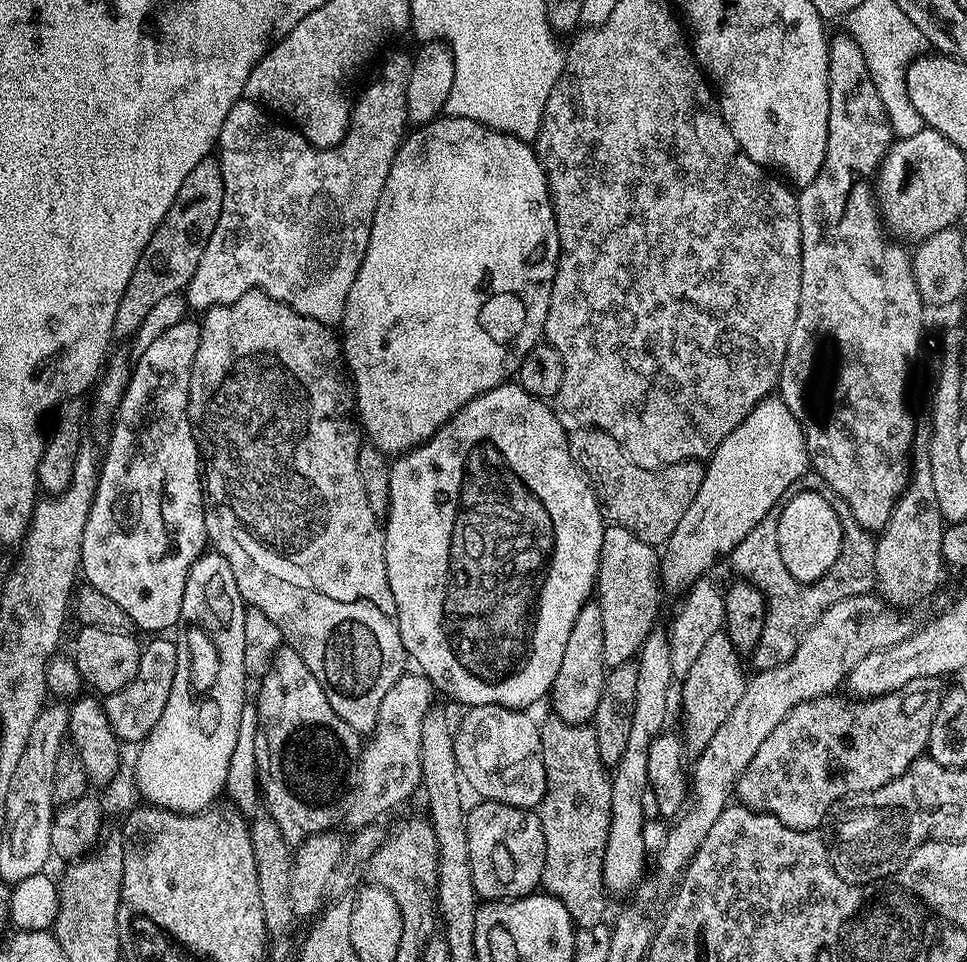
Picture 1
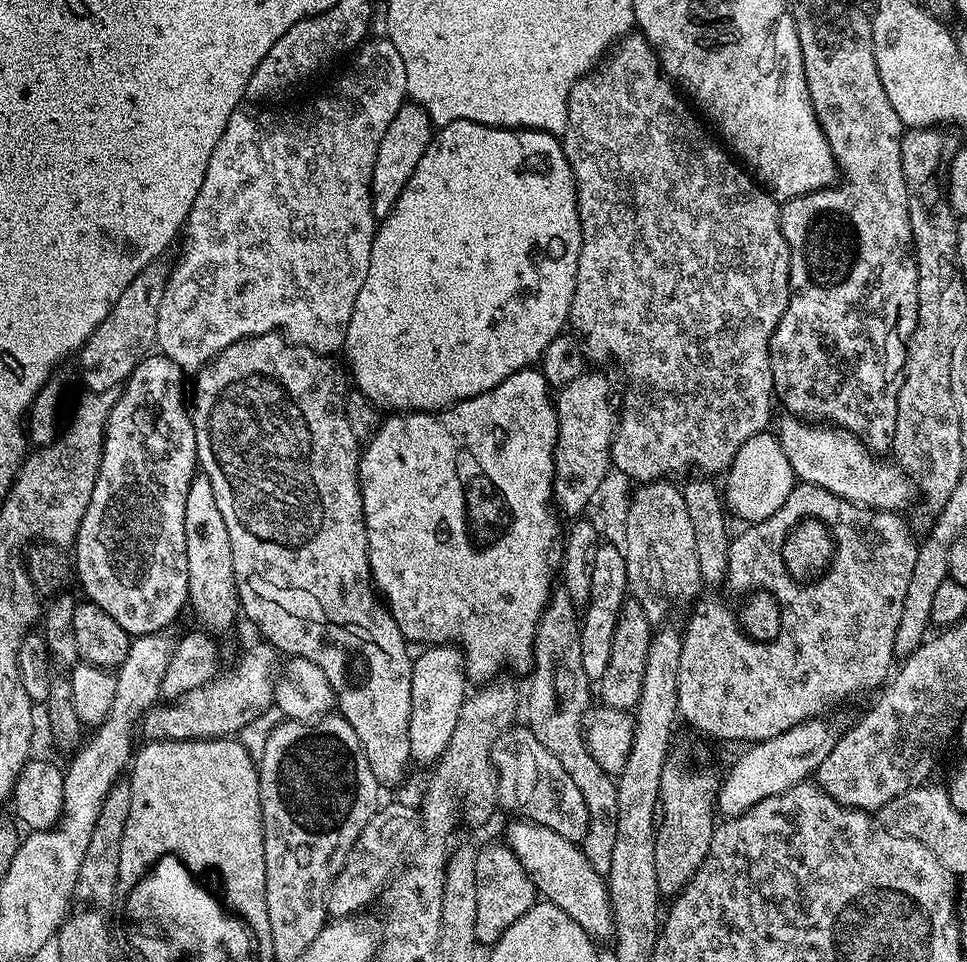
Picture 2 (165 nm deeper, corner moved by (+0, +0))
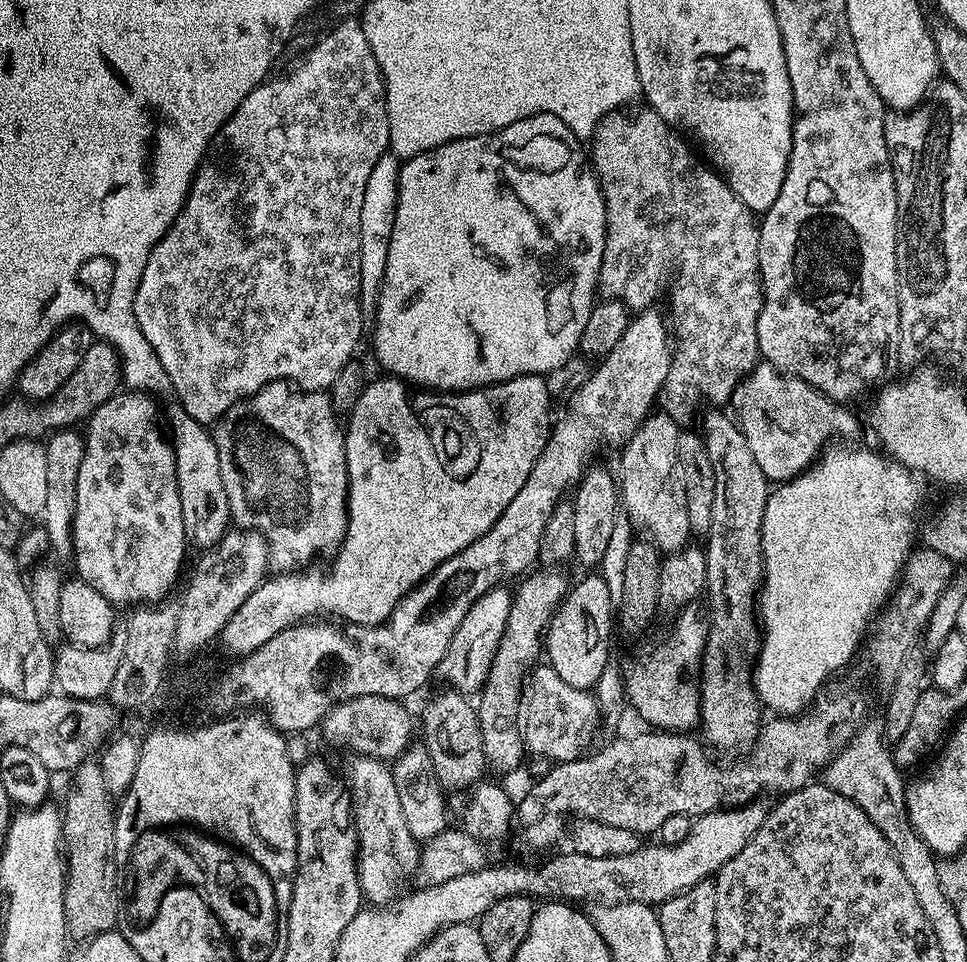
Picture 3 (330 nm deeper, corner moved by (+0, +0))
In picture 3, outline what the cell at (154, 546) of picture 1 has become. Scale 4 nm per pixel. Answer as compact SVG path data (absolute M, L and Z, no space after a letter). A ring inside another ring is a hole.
M117 391L115 396L111 396L94 414L86 421L88 432L84 436L84 457L82 466L78 466L78 490L76 491L76 509L74 510L74 522L72 523L72 556L76 560L75 575L81 580L85 580L102 598L106 598L114 606L120 604L132 604L131 606L148 606L153 602L160 602L164 596L176 584L176 579L180 576L180 567L184 564L184 548L186 541L184 538L184 519L182 518L182 502L178 498L178 482L176 481L176 455L172 452L171 443L160 433L160 424L156 421L156 404L147 391L124 392Z

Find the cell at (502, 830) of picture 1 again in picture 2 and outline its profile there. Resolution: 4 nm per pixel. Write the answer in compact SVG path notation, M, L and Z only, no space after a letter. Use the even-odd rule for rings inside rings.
M507 843L488 844L476 853L476 873L478 874L478 918L474 921L476 939L481 945L491 946L502 938L502 934L522 914L526 914L537 903L538 893L534 882L526 874L522 862Z

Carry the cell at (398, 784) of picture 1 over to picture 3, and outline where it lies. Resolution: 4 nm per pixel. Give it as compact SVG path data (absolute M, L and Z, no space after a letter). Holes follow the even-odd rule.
M497 586L491 588L462 618L462 626L454 630L454 638L450 638L450 646L442 658L438 669L438 676L444 680L449 680L449 685L455 686L465 694L479 693L484 687L484 679L488 676L488 671L492 665L492 655L496 653L498 642L506 628L506 618L510 618L510 606L512 605L511 591L507 587Z

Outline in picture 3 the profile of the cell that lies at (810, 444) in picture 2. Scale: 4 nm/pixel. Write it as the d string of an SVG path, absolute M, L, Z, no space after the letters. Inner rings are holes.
M767 362L757 363L740 381L730 408L746 438L746 446L750 446L750 454L754 454L754 462L758 462L769 482L793 480L812 467L826 445L835 441L832 440L835 436L852 436L856 432L856 420L843 403L822 395L796 376L779 372Z

